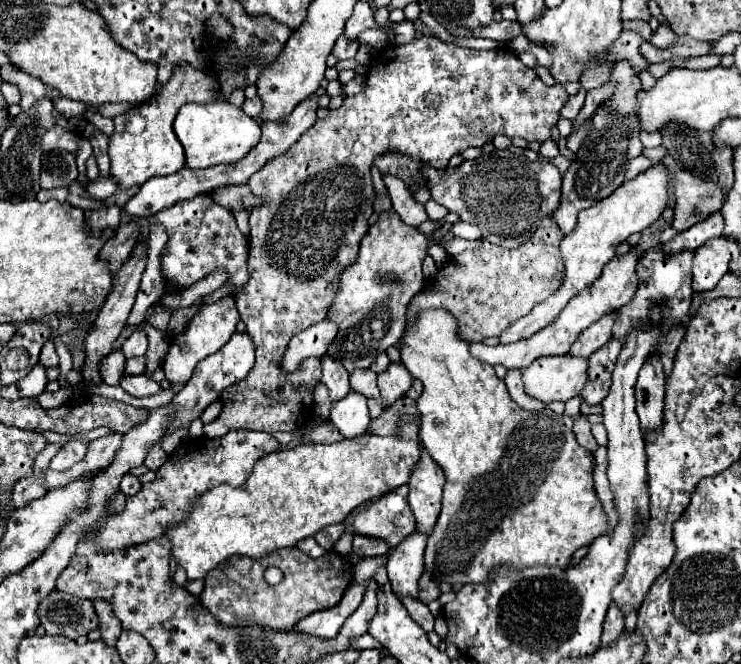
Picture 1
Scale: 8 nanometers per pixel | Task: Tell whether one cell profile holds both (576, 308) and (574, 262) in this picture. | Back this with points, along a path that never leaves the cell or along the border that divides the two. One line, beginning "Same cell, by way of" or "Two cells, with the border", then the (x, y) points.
Two cells, with the border (552, 322), (561, 314), (565, 305), (573, 297), (580, 294), (581, 291), (592, 286), (600, 278), (602, 272)

